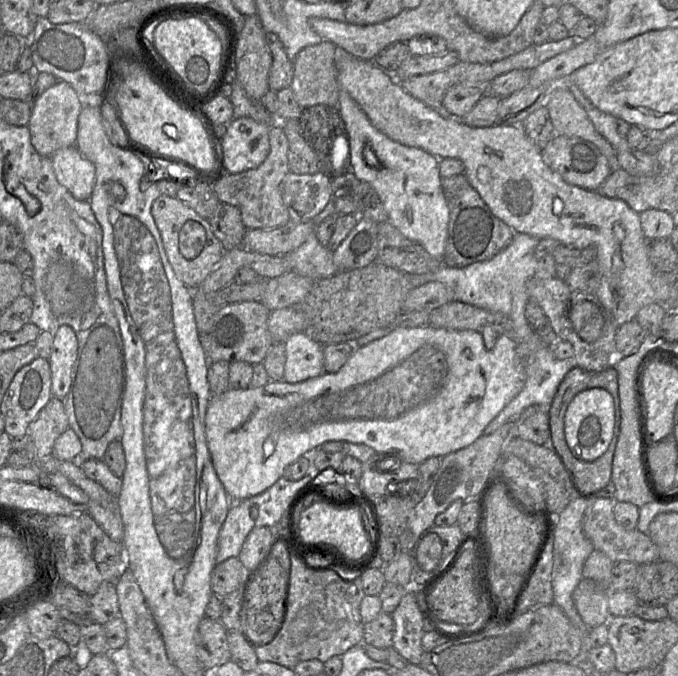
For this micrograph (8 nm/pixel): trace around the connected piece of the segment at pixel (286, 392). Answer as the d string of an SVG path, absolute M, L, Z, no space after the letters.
M431 325L396 328L386 336L365 346L355 347L346 363L335 373L323 372L321 375L298 383L284 380L270 380L257 388L229 388L220 395L212 395L207 405L205 416L205 435L212 464L225 491L232 501L242 501L258 495L283 477L286 468L304 455L310 455L329 440L361 443L375 450L378 454L399 458L403 462L420 465L431 457L444 457L449 453L463 449L483 435L484 429L502 411L502 409L522 390L525 383L525 371L516 355L517 343L509 336L497 337L492 349L487 349L482 334L475 330L453 330L437 328Z

